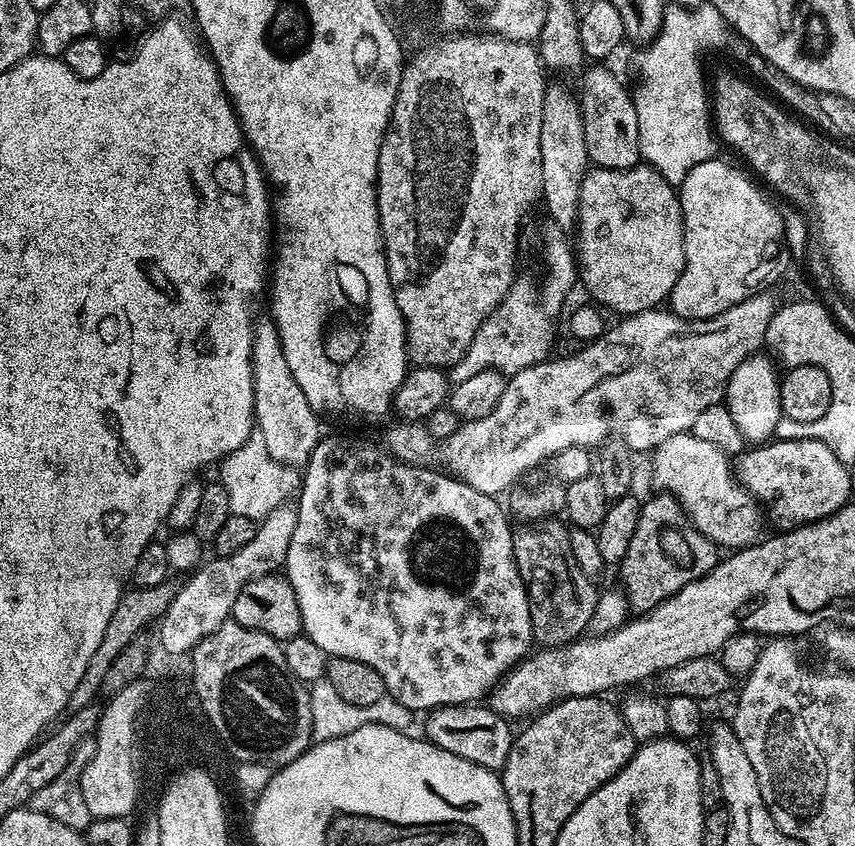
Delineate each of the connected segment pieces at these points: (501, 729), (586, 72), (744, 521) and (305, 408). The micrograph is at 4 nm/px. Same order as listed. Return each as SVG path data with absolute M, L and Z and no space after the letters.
M479 703L445 704L443 708L434 708L427 713L428 721L424 724L423 735L434 746L454 754L458 758L466 758L466 762L474 762L483 768L503 769L506 758L512 749L514 731L505 717L499 716L491 706Z
M608 66L585 67L579 77L578 99L584 116L588 159L601 168L634 168L640 156L636 102L633 93L624 89L623 82L604 67Z
M683 432L666 438L666 442L654 449L650 459L652 480L660 487L657 489L680 503L688 519L707 540L721 549L728 548L724 550L739 550L761 539L761 505L740 485L733 461L718 446L694 438L691 432Z
M275 330L253 331L252 389L254 424L264 439L269 457L283 466L307 465L314 446L322 439L321 421L310 402L306 402L302 386L294 382L294 374L290 374L290 365L286 362L286 354L282 354L282 342Z

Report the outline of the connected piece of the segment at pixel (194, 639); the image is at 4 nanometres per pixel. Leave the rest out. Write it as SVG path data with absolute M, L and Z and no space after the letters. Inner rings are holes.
M284 503L264 519L257 527L254 538L246 546L242 546L242 550L238 550L232 556L216 556L212 558L209 564L207 562L201 563L187 577L189 580L184 585L179 585L176 597L172 599L170 606L165 610L162 619L159 621L160 644L164 647L161 649L173 658L183 657L185 654L191 653L196 644L202 642L202 638L214 634L214 630L218 630L225 624L232 615L234 598L238 598L238 594L242 594L242 586L246 586L246 582L250 582L259 576L275 573L281 567L282 561L288 553L290 534L295 525L296 509L291 503Z

